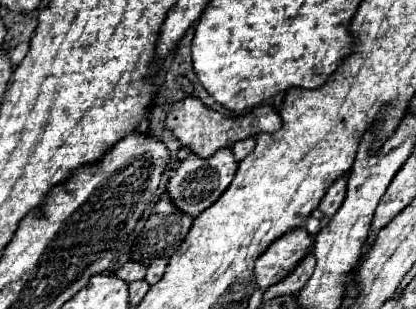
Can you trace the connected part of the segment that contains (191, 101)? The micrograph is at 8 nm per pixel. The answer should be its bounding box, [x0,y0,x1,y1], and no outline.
[165,96,281,158]

